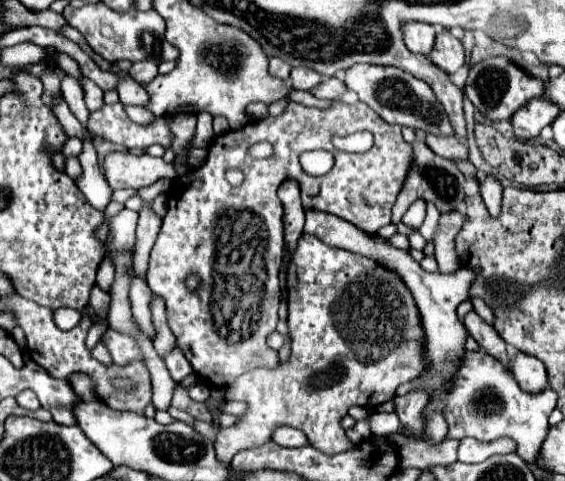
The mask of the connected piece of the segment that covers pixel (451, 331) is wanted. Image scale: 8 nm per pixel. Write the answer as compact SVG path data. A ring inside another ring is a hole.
M310 212L310 216L306 216L304 234L312 234L312 236L320 238L324 244L328 244L332 248L342 248L342 250L366 256L366 258L386 266L388 270L396 272L404 280L404 284L412 290L412 294L416 298L416 304L418 304L420 316L422 316L422 324L424 324L424 332L426 332L426 346L424 346L426 372L418 380L400 385L398 394L406 394L410 390L420 390L420 392L426 392L430 400L434 400L436 394L442 394L466 354L464 344L466 344L468 332L456 316L456 306L468 298L468 288L474 282L476 272L470 268L458 268L456 272L450 272L450 274L440 274L440 272L430 274L430 272L422 270L422 266L406 250L394 248L390 244L390 240L386 240L378 234L366 234L360 228L354 228L354 224L346 224L346 220L342 220L338 216L330 216L326 212Z

